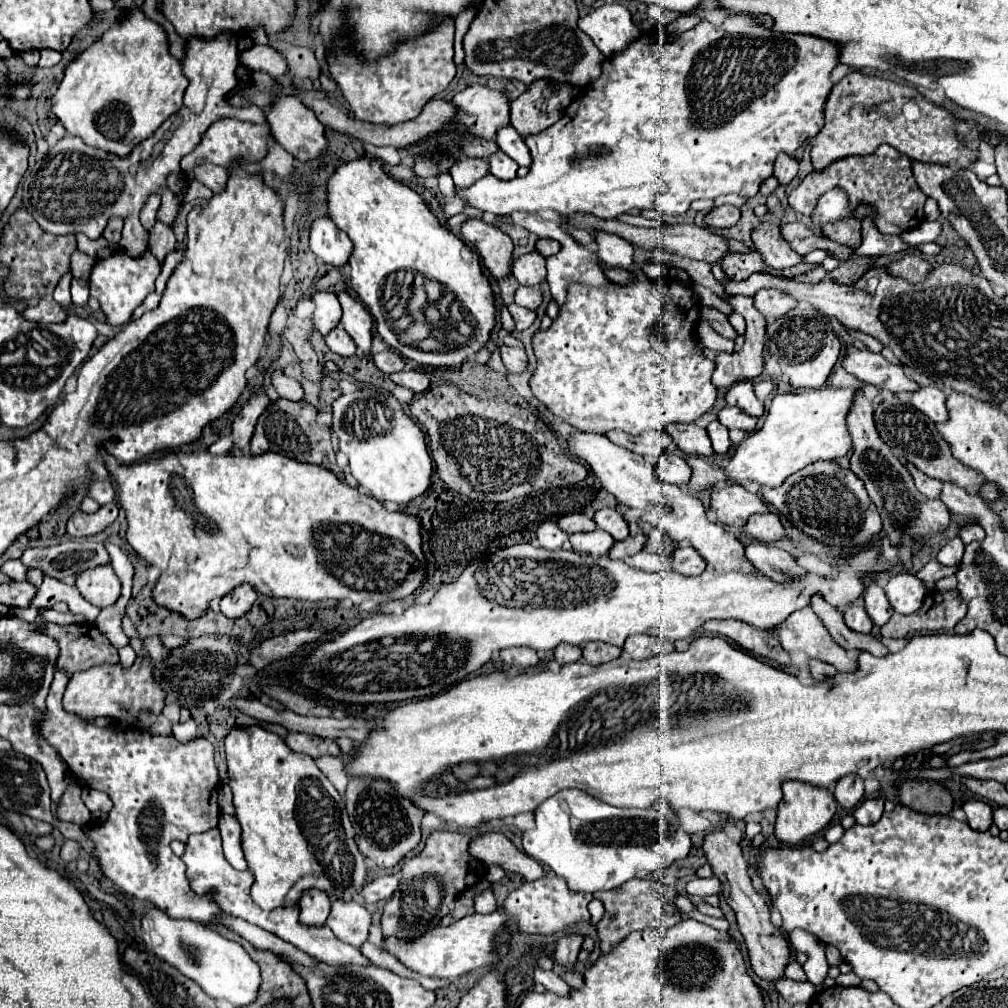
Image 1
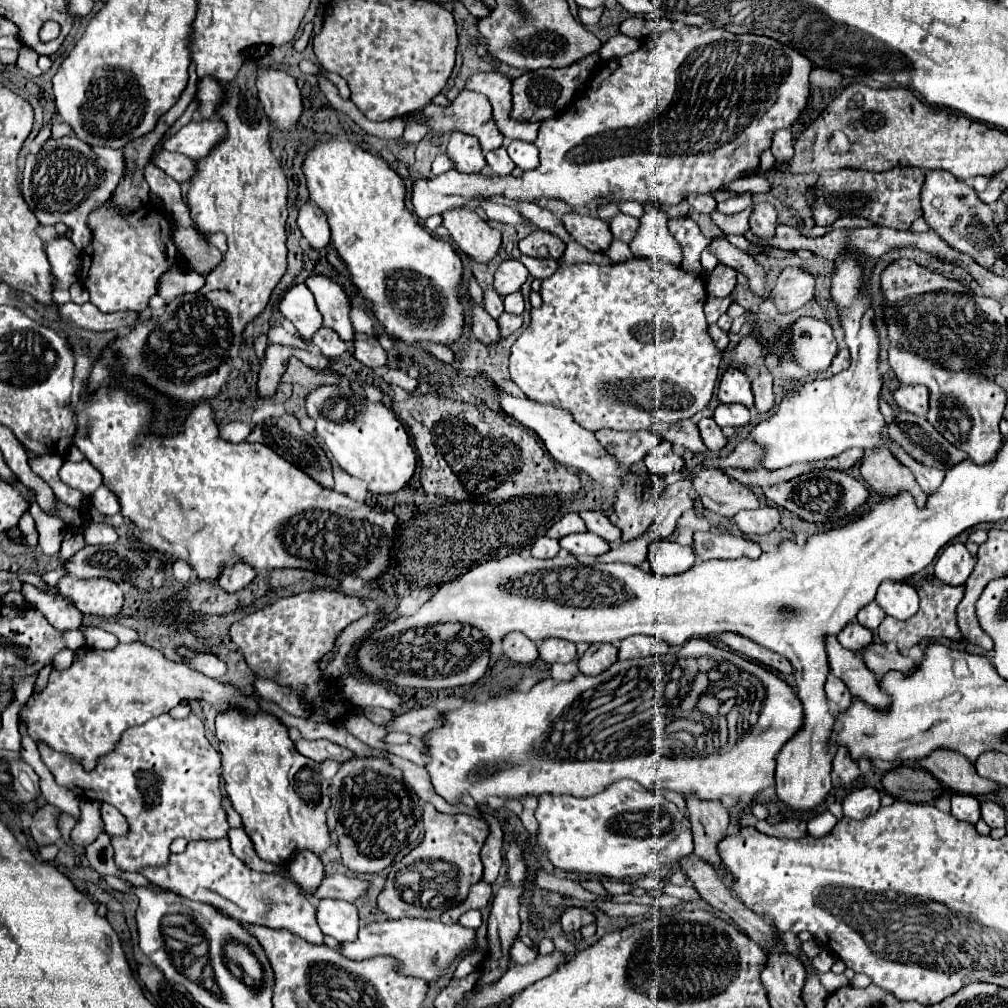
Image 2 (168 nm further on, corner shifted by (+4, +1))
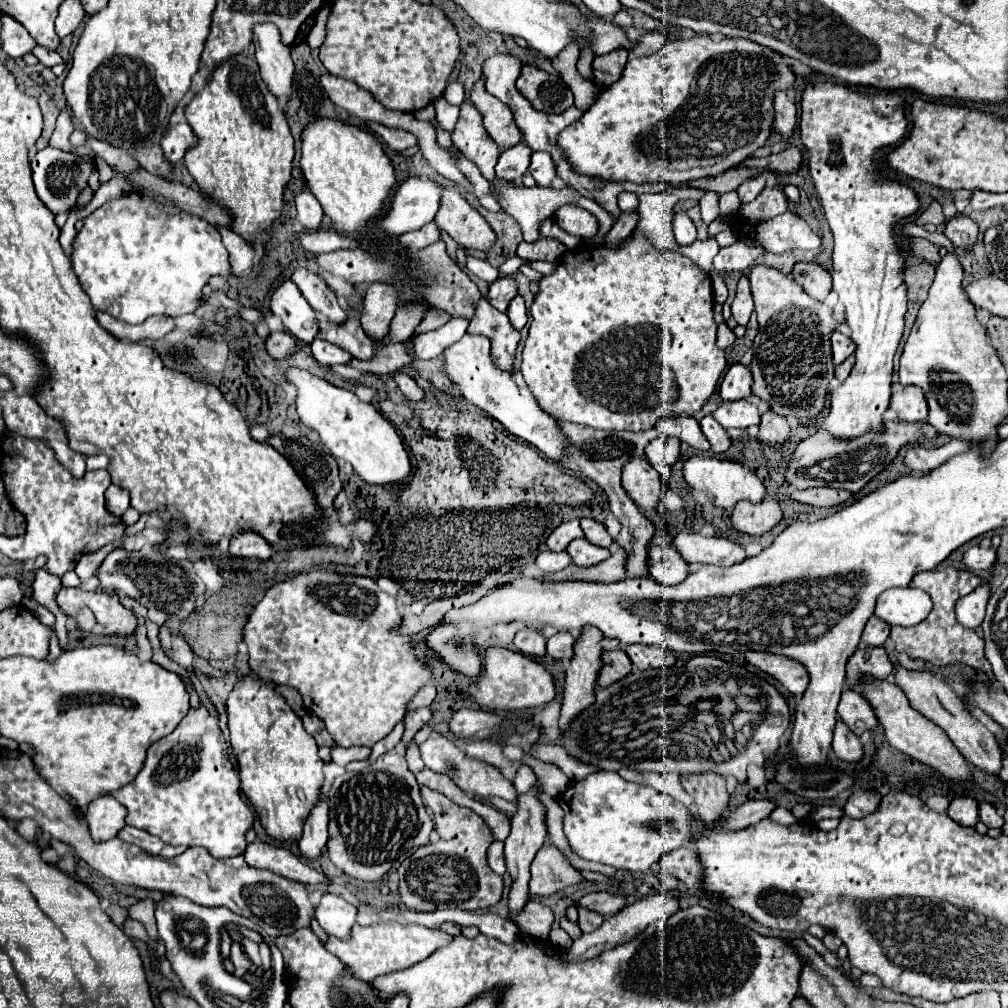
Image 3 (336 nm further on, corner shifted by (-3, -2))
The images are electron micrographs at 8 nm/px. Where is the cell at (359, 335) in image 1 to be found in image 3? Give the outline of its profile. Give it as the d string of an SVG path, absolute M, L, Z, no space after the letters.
M297 268L289 280L293 284L297 284L297 288L301 290L301 294L305 296L305 300L309 302L309 306L315 312L319 312L321 316L325 316L327 320L331 320L335 324L341 324L347 320L347 314L337 304L337 298L331 294L327 284L317 274L313 274L305 268Z

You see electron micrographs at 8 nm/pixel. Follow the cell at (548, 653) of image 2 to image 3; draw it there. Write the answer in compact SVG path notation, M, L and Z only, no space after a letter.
M557 632L547 640L547 654L557 660L573 658L573 642L575 638L569 632Z

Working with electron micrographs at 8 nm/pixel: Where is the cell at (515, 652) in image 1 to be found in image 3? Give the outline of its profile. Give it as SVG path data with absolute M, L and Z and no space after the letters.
M519 630L515 640L515 648L529 656L543 656L545 654L545 638L539 630Z

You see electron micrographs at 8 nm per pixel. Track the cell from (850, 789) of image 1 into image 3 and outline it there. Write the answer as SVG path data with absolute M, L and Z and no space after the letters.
M839 720L839 724L833 730L833 752L845 762L855 762L863 756L859 738L843 724L843 720Z

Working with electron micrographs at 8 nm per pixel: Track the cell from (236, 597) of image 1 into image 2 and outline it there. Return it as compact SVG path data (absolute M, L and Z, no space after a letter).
M236 563L232 567L226 567L222 571L222 577L218 579L218 585L226 591L226 593L238 593L242 591L252 579L256 577L254 569L246 563Z

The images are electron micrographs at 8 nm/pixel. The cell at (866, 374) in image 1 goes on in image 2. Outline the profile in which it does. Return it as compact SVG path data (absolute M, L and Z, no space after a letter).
M840 349L838 355L834 357L832 365L830 365L830 371L832 373L840 373L840 371L844 371L848 367L850 367L850 351L848 349Z

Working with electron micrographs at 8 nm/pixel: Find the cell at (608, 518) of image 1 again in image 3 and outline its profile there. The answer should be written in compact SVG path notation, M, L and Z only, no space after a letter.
M581 518L581 528L585 532L585 538L595 544L595 546L601 546L601 548L609 548L611 546L611 536L607 534L605 526L601 522L595 522L591 518Z

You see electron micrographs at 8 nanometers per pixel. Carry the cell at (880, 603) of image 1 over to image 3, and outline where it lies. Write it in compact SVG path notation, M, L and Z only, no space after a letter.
M871 616L863 634L861 634L861 642L865 646L883 646L887 636L889 636L889 624L885 624L883 620L879 620L877 616Z

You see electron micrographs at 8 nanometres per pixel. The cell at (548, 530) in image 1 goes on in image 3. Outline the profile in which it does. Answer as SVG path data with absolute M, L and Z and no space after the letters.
M545 550L537 556L537 566L549 574L549 572L559 572L563 568L567 568L571 564L571 558L567 552L551 552L551 550Z

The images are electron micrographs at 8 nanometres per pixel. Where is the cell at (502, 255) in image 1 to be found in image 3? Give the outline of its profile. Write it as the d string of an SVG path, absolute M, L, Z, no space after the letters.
M455 184L441 188L441 204L433 222L465 248L487 250L493 246L495 232L491 232L485 218L459 194Z

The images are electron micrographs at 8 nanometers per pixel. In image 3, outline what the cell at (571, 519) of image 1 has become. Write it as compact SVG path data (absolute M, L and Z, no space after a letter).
M571 520L571 522L563 522L561 526L557 526L549 538L547 538L547 548L551 552L563 552L571 540L575 538L583 538L583 532L581 532L581 526L579 526L579 520Z

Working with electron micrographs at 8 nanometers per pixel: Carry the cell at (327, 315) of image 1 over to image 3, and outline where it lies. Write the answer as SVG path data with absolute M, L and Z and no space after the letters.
M285 280L279 284L269 300L269 308L275 316L281 318L285 330L295 336L301 342L313 342L317 336L317 312L307 304L307 300L301 296L299 288Z

